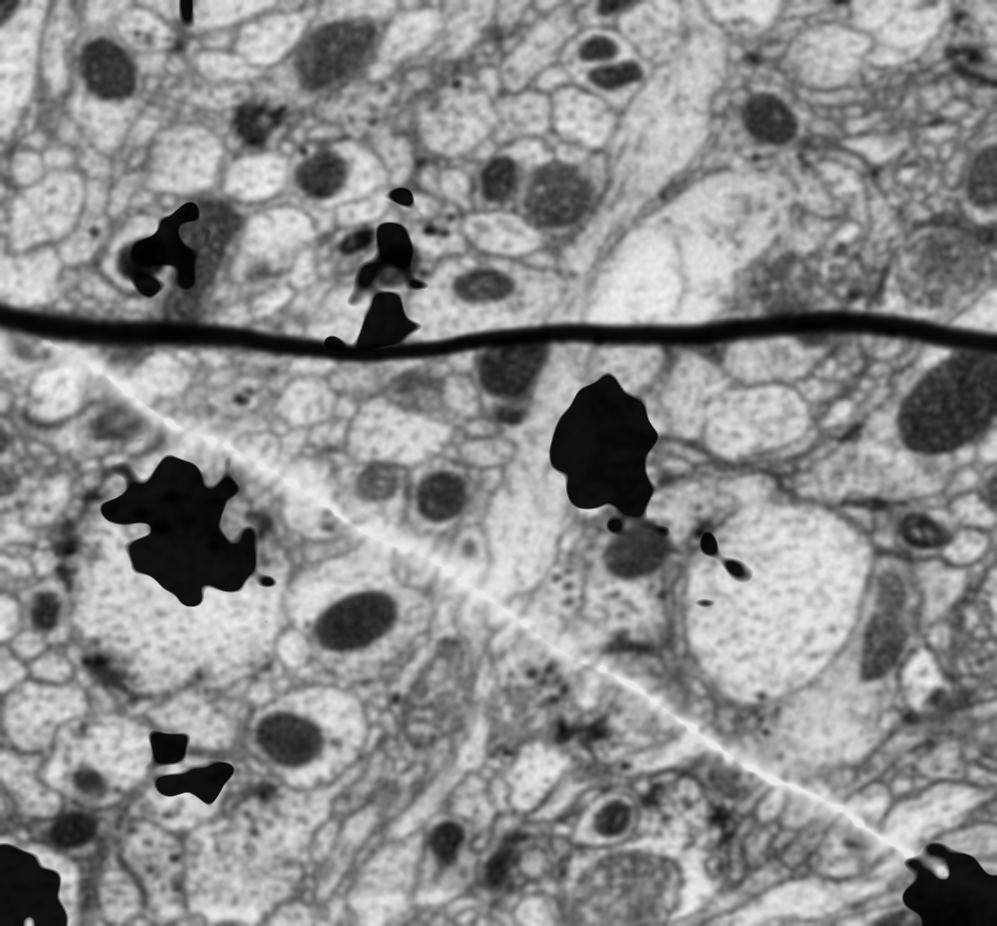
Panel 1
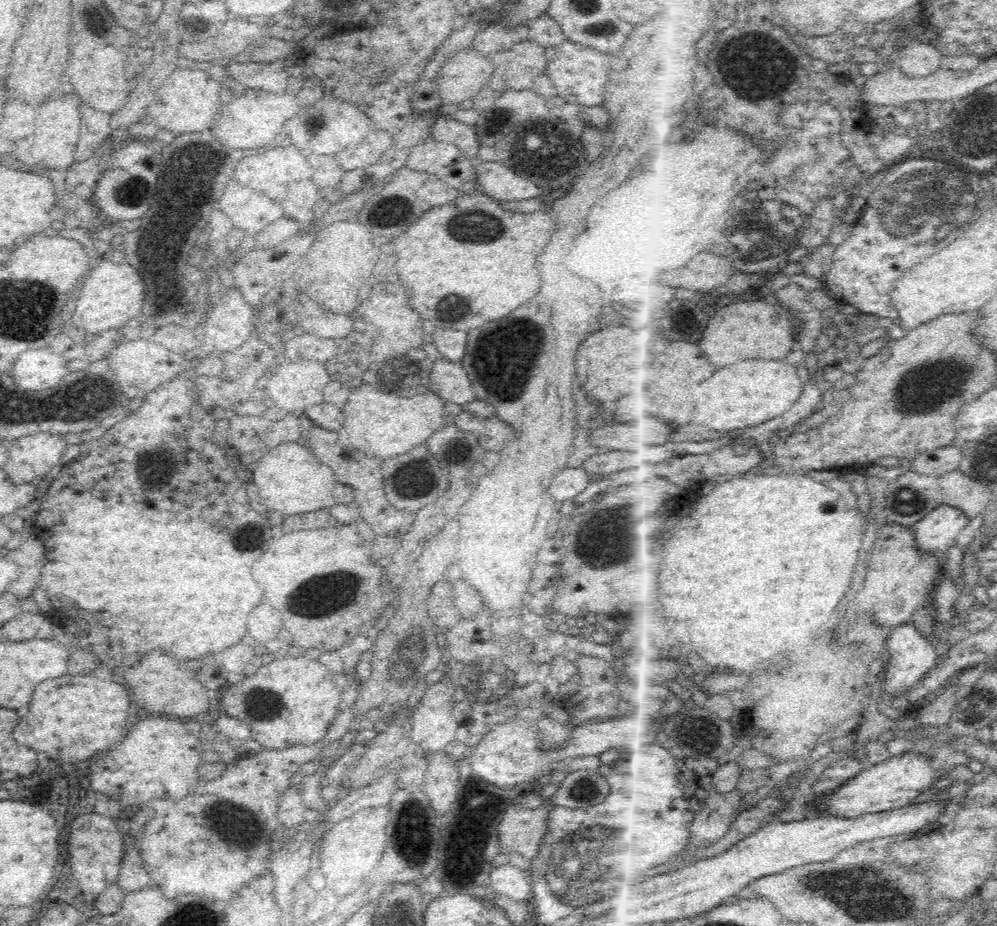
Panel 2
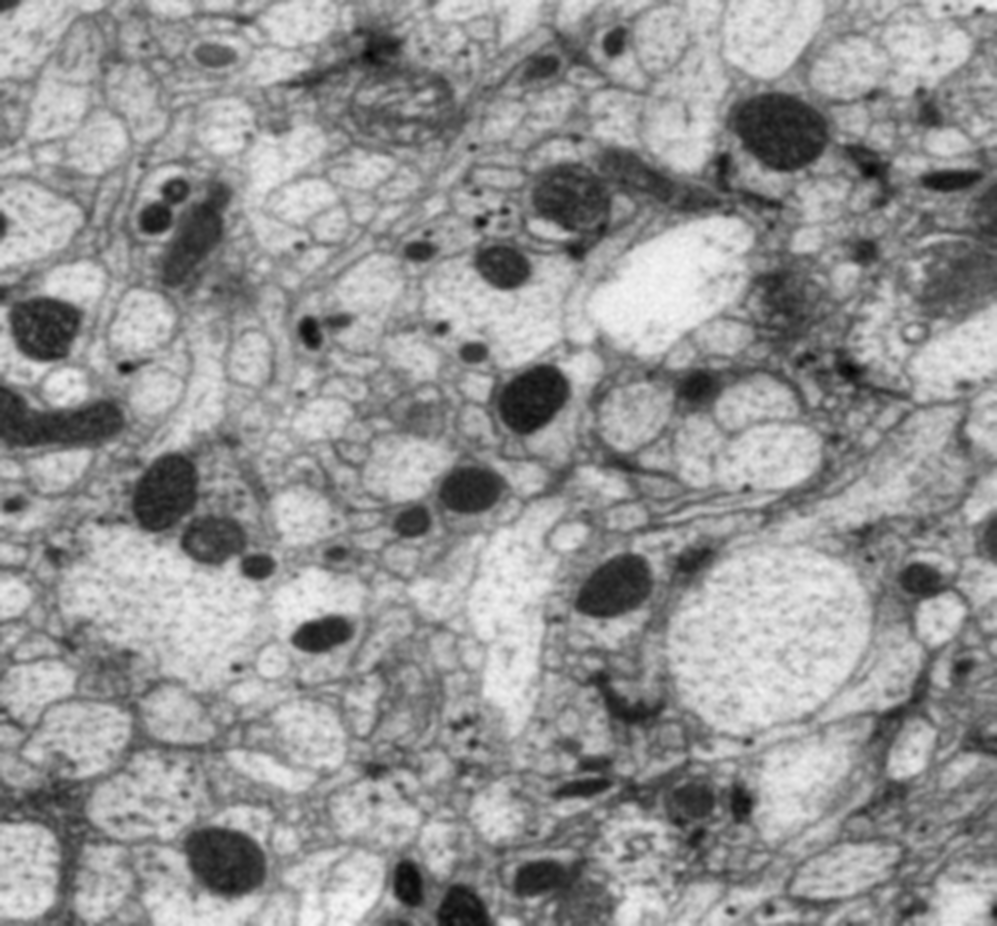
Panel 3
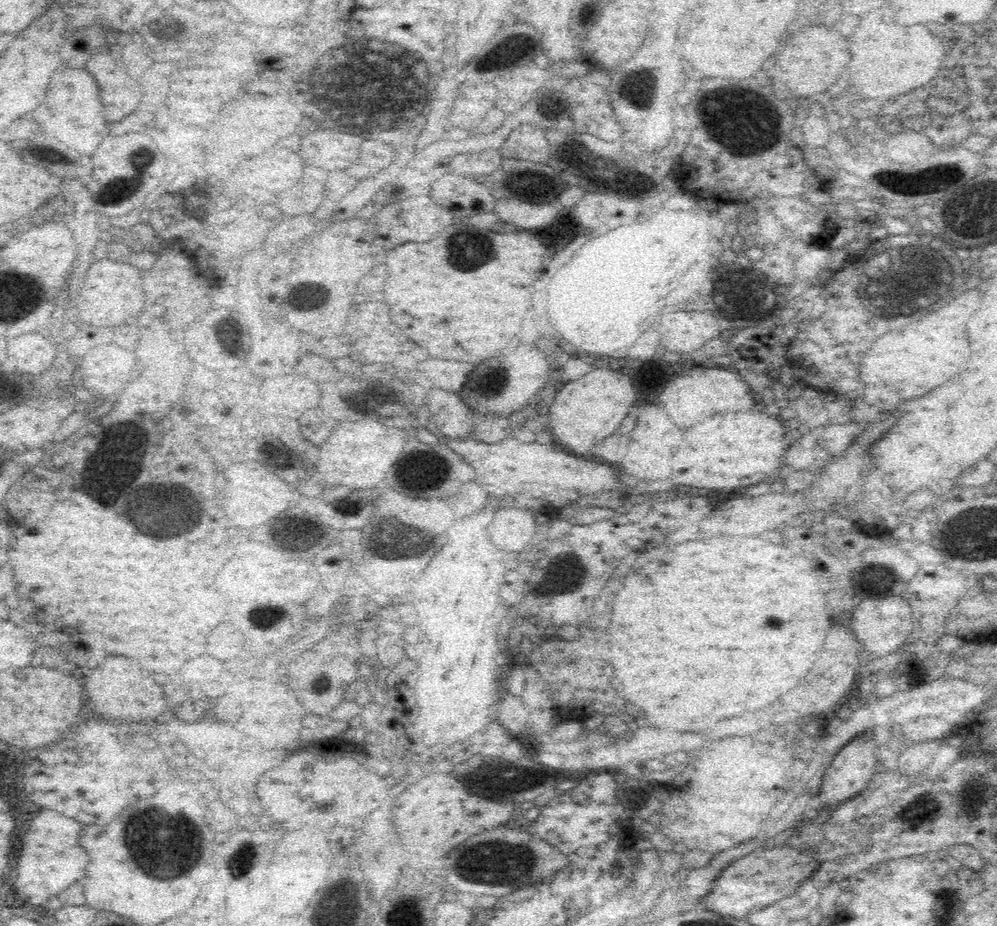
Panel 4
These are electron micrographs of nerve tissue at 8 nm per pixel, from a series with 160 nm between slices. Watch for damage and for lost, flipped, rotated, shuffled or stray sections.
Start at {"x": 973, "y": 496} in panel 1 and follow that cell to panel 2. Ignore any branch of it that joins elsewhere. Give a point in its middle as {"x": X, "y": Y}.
{"x": 958, "y": 490}

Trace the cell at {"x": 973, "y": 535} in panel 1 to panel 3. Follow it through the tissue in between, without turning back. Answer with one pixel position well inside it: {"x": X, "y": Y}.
{"x": 939, "y": 619}

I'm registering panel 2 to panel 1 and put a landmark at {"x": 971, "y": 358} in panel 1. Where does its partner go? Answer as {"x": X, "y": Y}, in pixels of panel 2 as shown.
{"x": 958, "y": 345}

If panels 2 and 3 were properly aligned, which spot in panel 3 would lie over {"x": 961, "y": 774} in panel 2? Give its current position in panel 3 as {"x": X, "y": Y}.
{"x": 962, "y": 849}

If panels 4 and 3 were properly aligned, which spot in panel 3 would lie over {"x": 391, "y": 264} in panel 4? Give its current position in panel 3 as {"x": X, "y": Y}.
{"x": 429, "y": 281}

